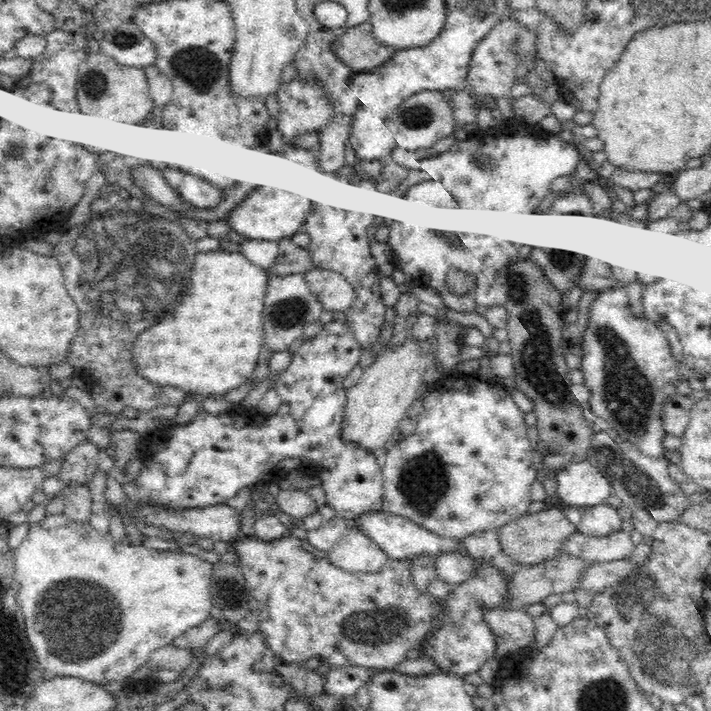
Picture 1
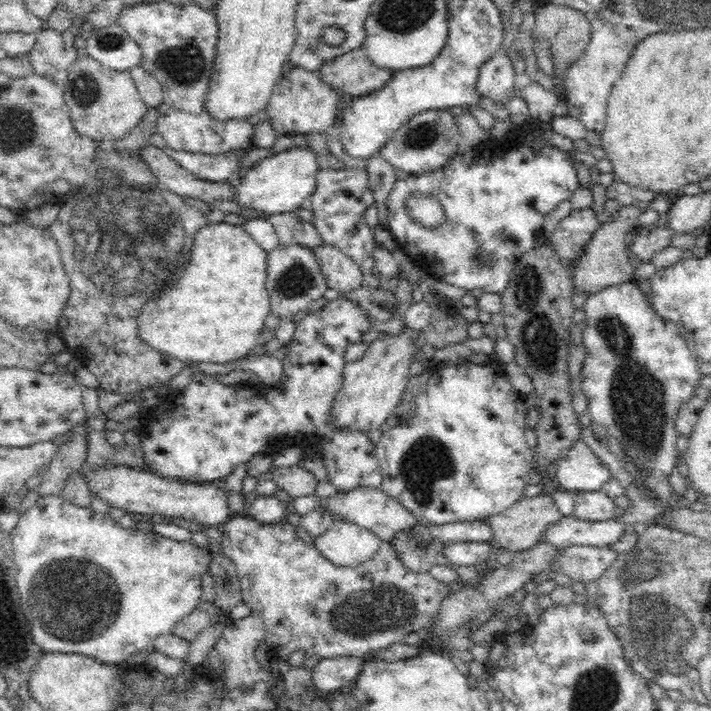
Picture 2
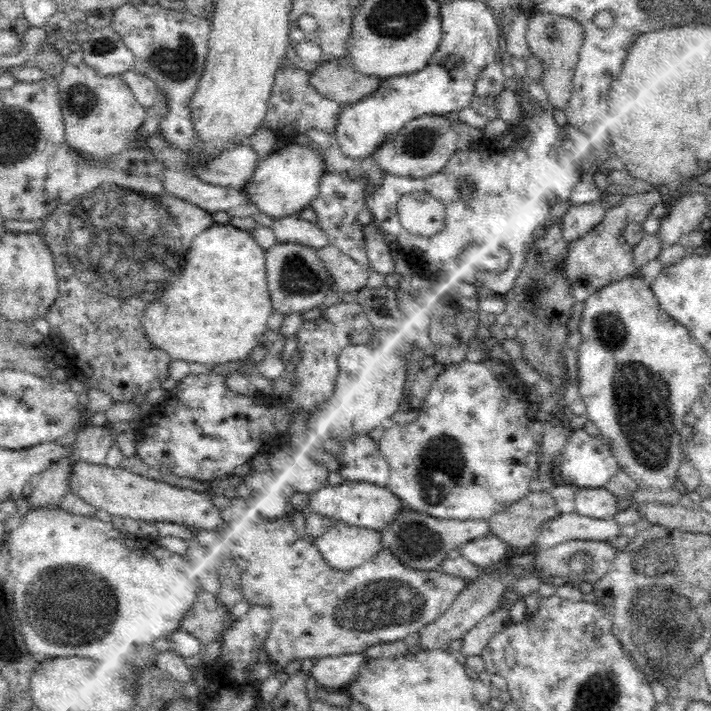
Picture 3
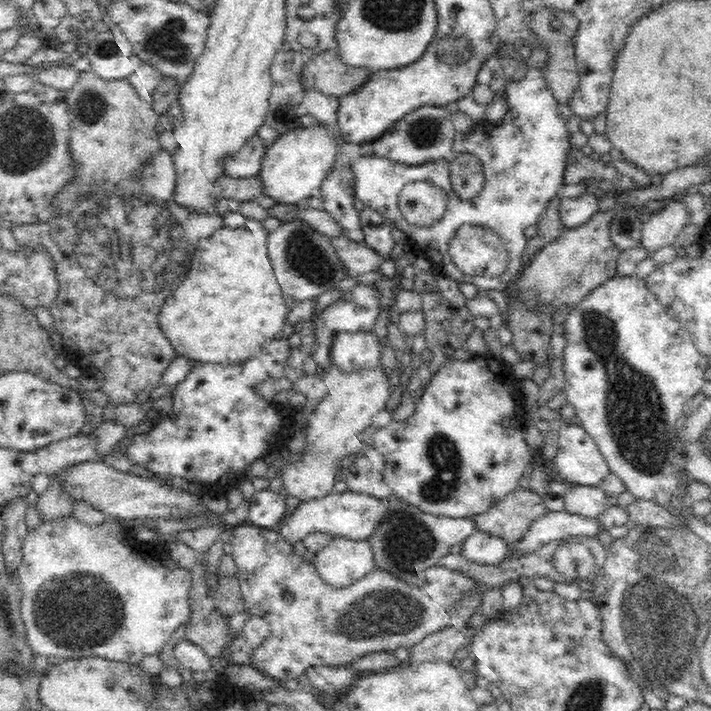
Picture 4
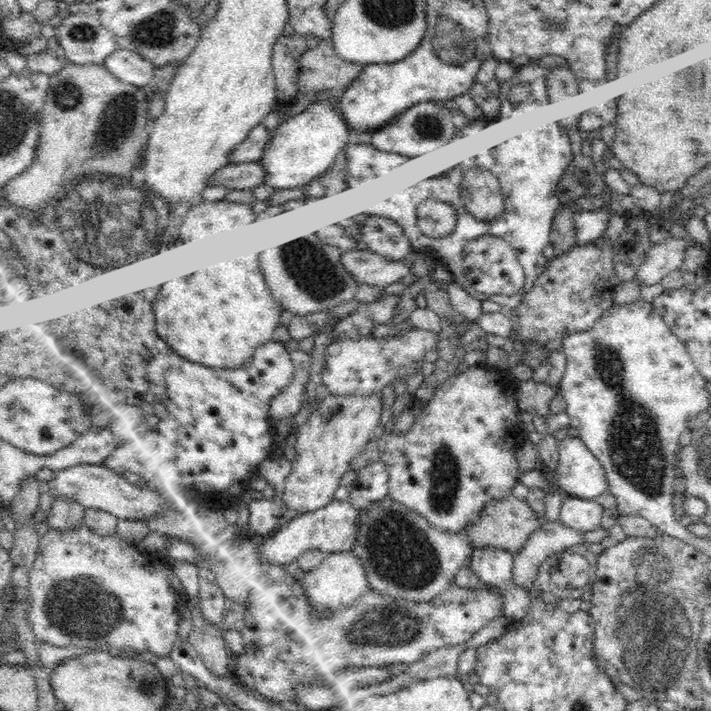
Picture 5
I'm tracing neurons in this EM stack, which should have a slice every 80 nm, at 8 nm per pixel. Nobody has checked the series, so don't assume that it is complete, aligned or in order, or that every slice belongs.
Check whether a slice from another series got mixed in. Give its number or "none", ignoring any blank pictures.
none

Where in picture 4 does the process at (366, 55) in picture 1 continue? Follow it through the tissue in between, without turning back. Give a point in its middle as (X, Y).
(324, 73)

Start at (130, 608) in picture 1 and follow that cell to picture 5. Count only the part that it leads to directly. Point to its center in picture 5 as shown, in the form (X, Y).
(88, 589)

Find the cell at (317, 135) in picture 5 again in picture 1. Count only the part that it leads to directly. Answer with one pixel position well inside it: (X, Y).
(276, 210)

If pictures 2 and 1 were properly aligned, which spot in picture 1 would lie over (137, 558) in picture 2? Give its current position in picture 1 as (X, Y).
(141, 577)

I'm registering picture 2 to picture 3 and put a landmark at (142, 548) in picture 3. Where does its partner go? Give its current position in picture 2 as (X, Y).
(146, 544)

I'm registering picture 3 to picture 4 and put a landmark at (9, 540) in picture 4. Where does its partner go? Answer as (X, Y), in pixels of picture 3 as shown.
(1, 537)

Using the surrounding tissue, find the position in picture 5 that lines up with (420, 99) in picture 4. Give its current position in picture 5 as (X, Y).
(419, 93)

